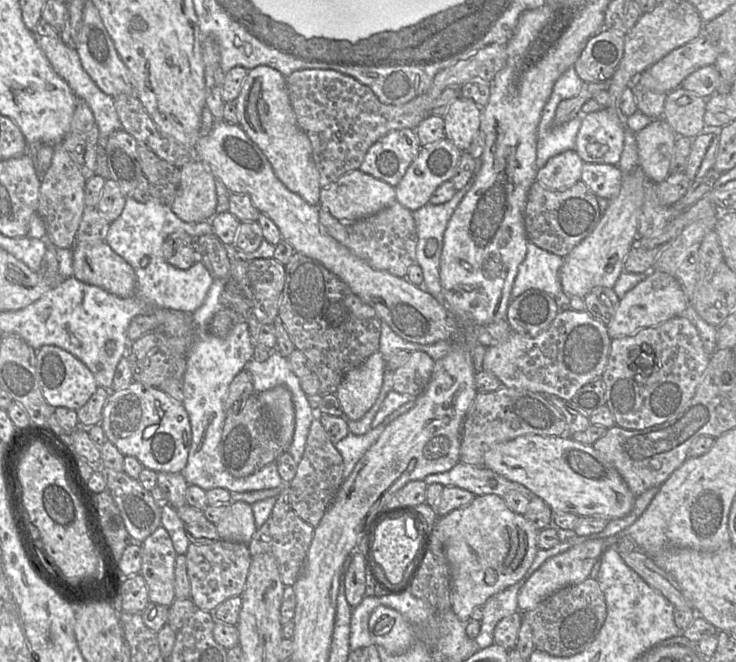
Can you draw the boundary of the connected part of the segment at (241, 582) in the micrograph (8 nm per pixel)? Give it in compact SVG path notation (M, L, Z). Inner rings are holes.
M221 539L208 545L190 543L185 556L187 574L191 584L190 598L198 609L212 612L223 601L230 597L240 596L242 594L252 558L247 544L229 542Z

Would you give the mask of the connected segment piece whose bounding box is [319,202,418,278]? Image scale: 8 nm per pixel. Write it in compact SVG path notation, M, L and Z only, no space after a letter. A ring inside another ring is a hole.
M394 202L371 216L354 222L340 222L328 211L319 209L323 230L372 268L406 278L408 269L416 263L417 231L412 212Z

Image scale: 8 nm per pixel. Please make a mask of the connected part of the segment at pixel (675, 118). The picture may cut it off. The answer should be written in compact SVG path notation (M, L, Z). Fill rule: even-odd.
M678 87L666 94L662 118L677 136L693 139L705 129L705 107L705 98ZM682 96L688 99L688 104L684 106L677 103Z

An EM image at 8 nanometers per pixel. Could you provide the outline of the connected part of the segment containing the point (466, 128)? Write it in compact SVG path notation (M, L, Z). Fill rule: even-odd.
M457 97L443 116L444 138L466 152L479 131L480 117L481 107L468 98Z

